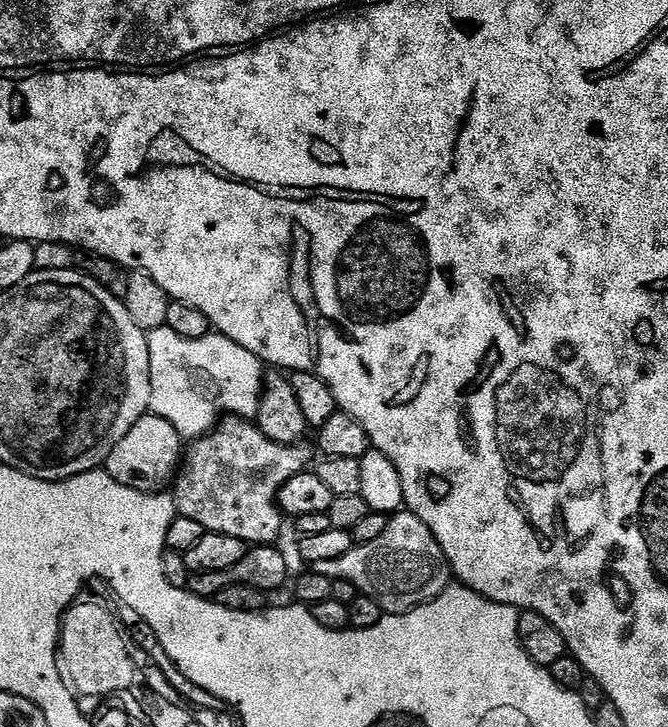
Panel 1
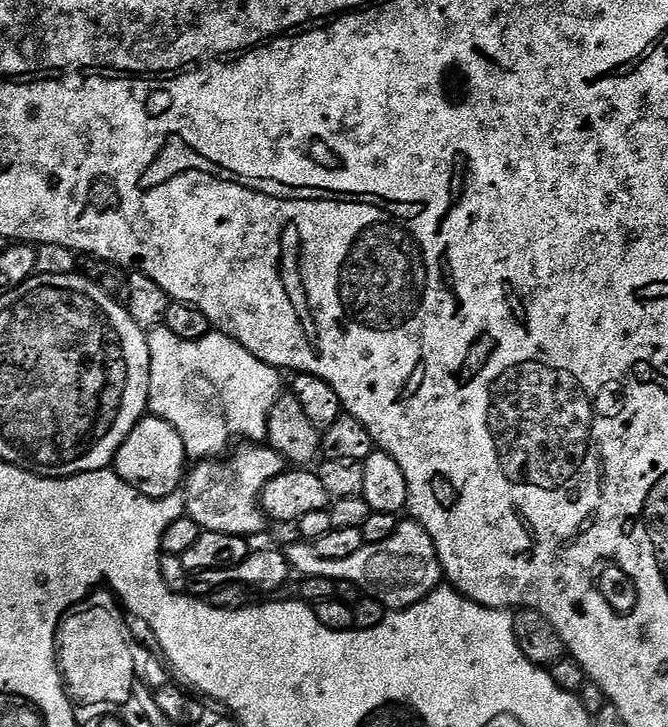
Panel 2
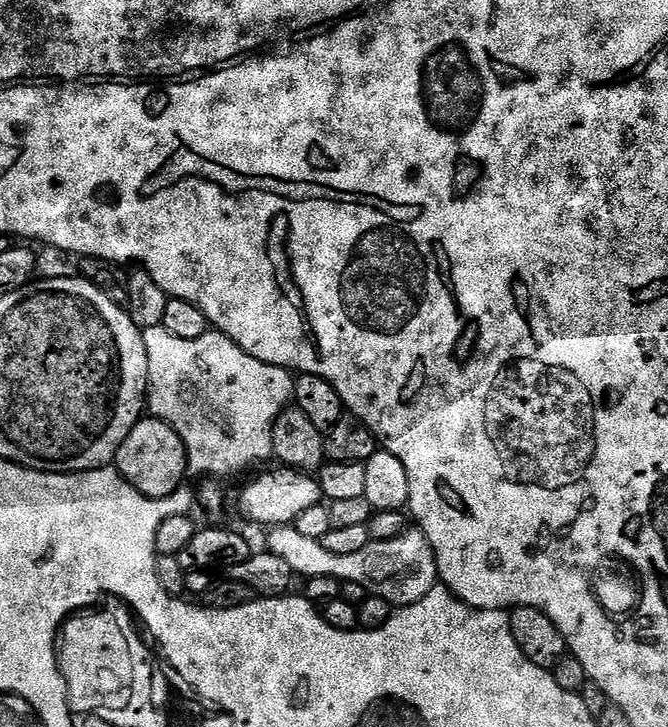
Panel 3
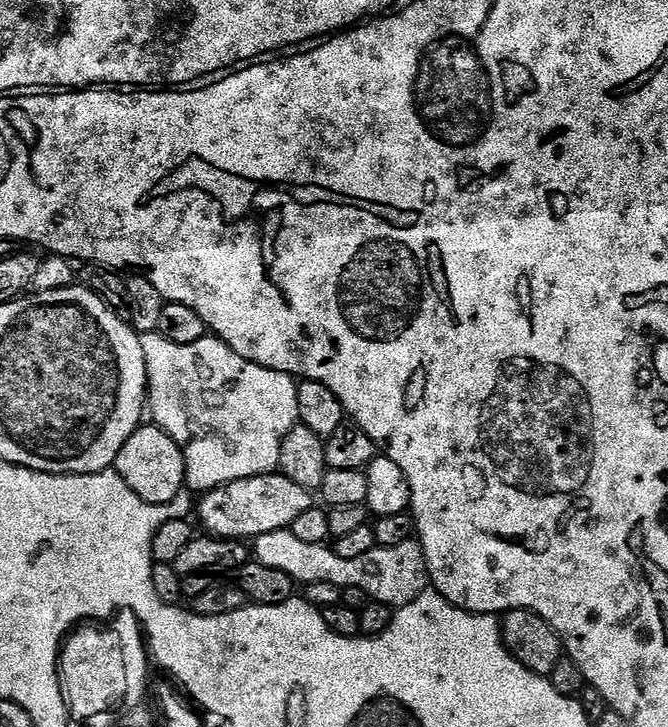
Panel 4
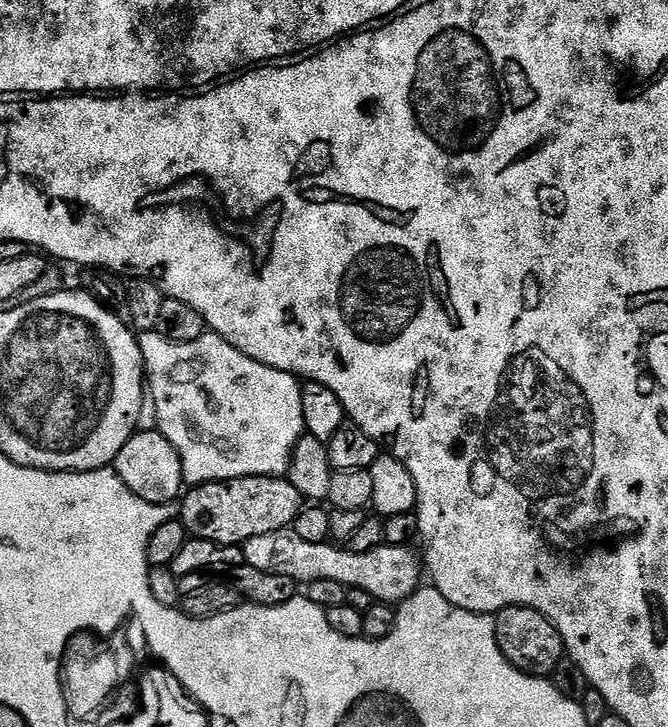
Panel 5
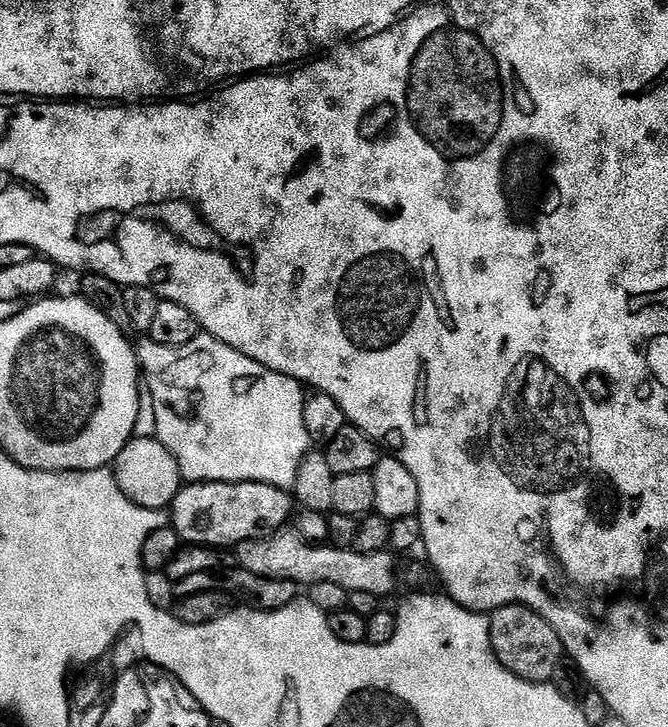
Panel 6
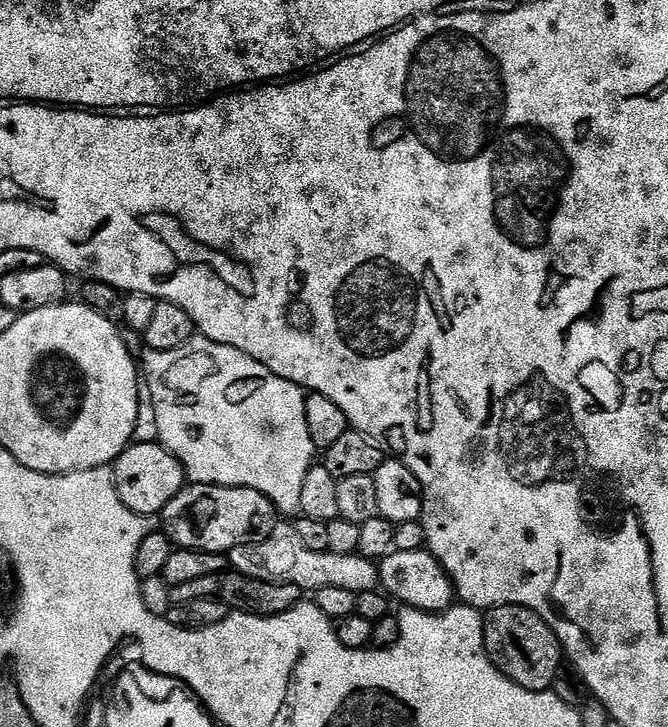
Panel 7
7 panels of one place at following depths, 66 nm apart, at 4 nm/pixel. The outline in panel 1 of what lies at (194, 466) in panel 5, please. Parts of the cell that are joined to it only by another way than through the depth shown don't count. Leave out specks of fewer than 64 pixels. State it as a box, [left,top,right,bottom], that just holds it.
[147,327,266,440]

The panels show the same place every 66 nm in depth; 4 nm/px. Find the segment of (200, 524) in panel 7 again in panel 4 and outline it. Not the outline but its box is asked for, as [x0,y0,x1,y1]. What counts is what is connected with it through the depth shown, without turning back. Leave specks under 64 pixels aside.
[200,474,314,541]

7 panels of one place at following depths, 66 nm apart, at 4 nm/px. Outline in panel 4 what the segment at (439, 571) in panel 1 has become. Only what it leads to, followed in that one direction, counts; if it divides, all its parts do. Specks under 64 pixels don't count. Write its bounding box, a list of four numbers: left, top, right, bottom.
[254,530,430,610]

